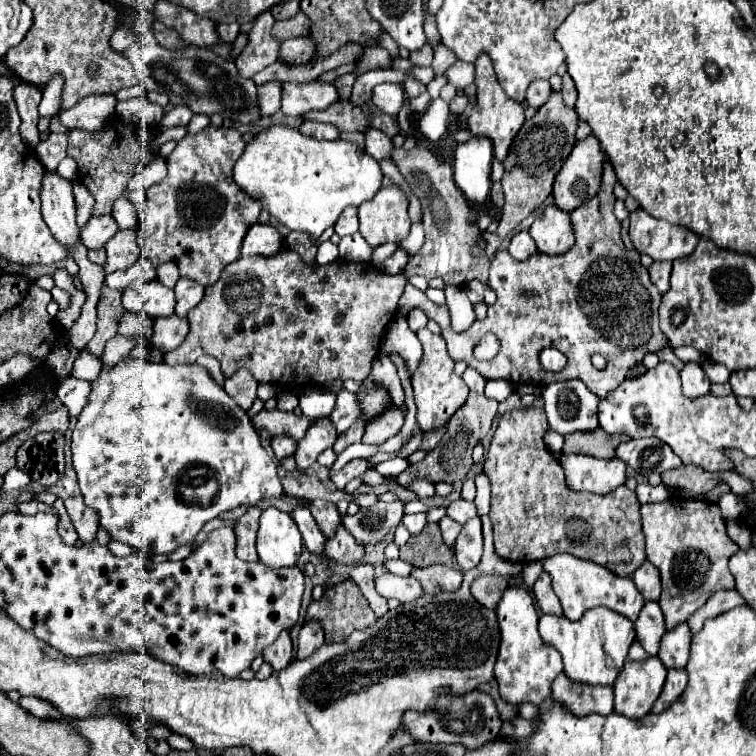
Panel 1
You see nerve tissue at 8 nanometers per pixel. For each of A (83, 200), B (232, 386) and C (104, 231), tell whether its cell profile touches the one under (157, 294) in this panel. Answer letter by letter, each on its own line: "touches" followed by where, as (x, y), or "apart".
A: apart
B: apart
C: apart

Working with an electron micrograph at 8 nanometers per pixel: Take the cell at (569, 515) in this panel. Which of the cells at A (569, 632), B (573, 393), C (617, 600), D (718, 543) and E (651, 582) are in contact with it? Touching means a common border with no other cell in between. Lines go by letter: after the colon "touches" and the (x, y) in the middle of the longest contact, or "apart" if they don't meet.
A: apart
B: touches (547, 419)
C: touches (590, 561)
D: touches (642, 532)
E: touches (638, 567)

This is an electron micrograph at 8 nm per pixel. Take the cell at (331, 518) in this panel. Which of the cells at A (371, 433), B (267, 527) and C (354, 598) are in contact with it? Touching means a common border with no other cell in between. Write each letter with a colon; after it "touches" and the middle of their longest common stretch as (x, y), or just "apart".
A: apart
B: apart
C: apart

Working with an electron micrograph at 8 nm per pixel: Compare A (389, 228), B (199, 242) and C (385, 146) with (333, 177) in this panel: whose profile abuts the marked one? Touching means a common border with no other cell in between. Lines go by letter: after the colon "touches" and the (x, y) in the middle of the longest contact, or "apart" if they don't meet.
A: touches (371, 197)
B: touches (238, 186)
C: touches (371, 156)

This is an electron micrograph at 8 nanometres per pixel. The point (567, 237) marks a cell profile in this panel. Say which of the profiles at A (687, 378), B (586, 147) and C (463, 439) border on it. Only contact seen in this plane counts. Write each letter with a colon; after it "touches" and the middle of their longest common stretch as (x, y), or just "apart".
A: apart
B: touches (562, 209)
C: apart

